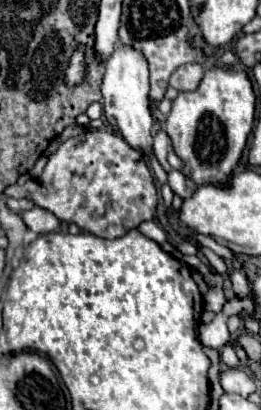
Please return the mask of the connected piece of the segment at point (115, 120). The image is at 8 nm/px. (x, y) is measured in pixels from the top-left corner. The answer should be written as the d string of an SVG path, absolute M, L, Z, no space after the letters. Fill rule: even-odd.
M120 42L114 46L114 52L106 60L106 72L102 82L102 106L106 114L106 122L112 126L118 126L122 138L136 150L150 152L152 148L152 114L150 114L150 102L148 102L148 62L144 62L144 54L140 50L132 50L132 46L120 46Z

